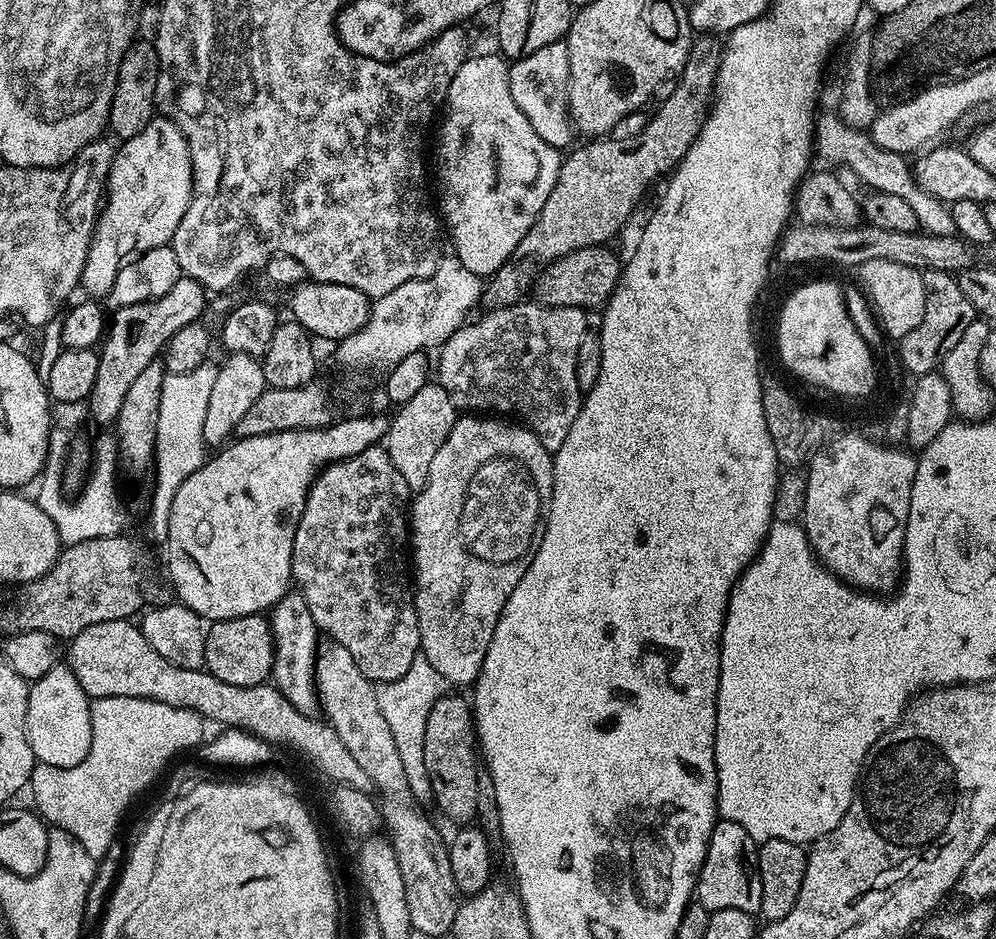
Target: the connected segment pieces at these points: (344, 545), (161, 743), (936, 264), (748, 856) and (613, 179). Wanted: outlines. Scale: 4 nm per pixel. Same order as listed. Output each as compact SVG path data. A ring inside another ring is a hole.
M387 447L367 448L362 454L338 460L313 480L294 534L292 578L317 629L323 635L325 632L329 641L344 646L362 674L377 685L402 678L420 652L418 614L406 555L409 544L410 489L406 478L398 474L398 466L390 462Z
M98 697L90 704L90 722L92 723L92 741L90 750L82 762L73 768L55 768L37 763L32 770L30 781L31 803L35 811L52 828L69 832L75 840L82 842L86 854L96 861L103 861L112 839L116 836L116 827L128 808L128 803L167 766L168 760L175 758L187 748L195 749L205 739L205 721L197 712L189 708L175 708L158 700L145 700L142 697Z
M794 224L785 229L777 244L776 258L784 264L828 260L858 268L868 261L882 260L910 266L916 271L942 269L961 272L979 265L977 247L957 235L930 235L925 232L883 230L869 224L854 227L822 227L820 224Z
M717 819L712 827L706 858L696 878L695 899L708 913L718 910L746 910L759 913L762 902L762 878L758 870L758 841L750 838L738 822Z
M708 34L701 35L699 38L693 39L692 41L692 49L690 50L690 54L688 55L688 61L686 62L686 66L682 70L682 74L679 78L676 79L676 85L672 87L672 92L669 96L665 96L662 103L659 105L660 108L656 113L652 116L652 121L649 122L645 128L640 128L637 130L633 136L620 136L617 140L612 140L613 138L592 138L587 142L584 142L584 145L581 148L573 147L571 151L567 153L569 156L565 155L563 157L560 169L558 170L558 178L554 182L554 190L550 190L550 198L546 198L546 206L542 206L542 210L538 214L538 218L534 222L534 226L530 226L530 230L526 234L526 238L522 238L522 242L518 242L518 246L514 250L514 254L512 255L512 259L506 261L500 269L496 272L493 272L490 279L487 281L484 294L482 297L482 304L485 309L493 310L496 308L509 308L512 304L519 304L521 301L525 299L529 295L530 281L539 273L541 267L543 265L549 264L550 262L554 262L558 258L562 258L566 254L570 254L574 250L582 250L583 248L598 248L604 245L607 245L608 240L612 240L616 235L620 232L620 227L623 226L624 223L628 220L628 215L631 214L632 211L636 208L636 203L640 200L640 195L643 194L644 188L648 188L652 183L655 182L659 176L667 177L669 173L675 169L676 165L680 163L682 157L688 153L690 150L690 146L695 142L697 134L700 132L700 126L704 123L704 118L708 114L708 110L710 107L710 101L714 96L714 89L716 87L716 71L718 70L718 66L720 65L720 54L722 51L721 45L718 43L715 44L713 37Z

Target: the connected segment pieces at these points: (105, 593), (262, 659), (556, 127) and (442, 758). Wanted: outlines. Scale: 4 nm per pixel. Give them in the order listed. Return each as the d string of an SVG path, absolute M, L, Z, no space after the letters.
M128 534L69 544L42 578L33 580L23 589L20 612L5 614L5 633L42 630L61 638L73 638L94 623L135 617L145 606L169 603L169 585L162 576L161 580L152 569L147 550Z
M264 614L214 620L204 634L204 668L214 678L232 686L250 687L265 683L271 677L276 643L269 617Z
M567 39L550 42L550 46L542 46L542 50L534 50L534 54L528 54L526 58L511 61L508 77L510 94L518 110L522 110L530 126L534 126L538 138L557 150L567 149L573 143L572 136L574 137L572 115L568 112L570 50Z
M445 694L437 698L430 710L430 718L426 718L426 770L432 783L432 800L440 807L440 812L456 826L464 826L476 820L477 811L477 767L478 748L476 725L472 715L472 706L467 699Z

